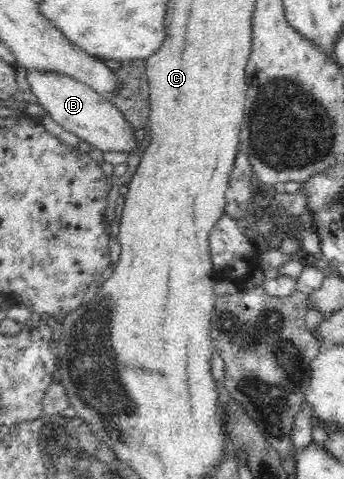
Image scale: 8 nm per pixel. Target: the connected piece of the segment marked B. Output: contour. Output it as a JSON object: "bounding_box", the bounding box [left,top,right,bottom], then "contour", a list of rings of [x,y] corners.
{"bounding_box":[26,68,139,152],"contour":[[[28,68],[26,78],[30,92],[37,96],[37,102],[43,105],[46,114],[49,114],[57,124],[65,130],[73,132],[80,140],[84,140],[93,148],[103,152],[139,152],[139,143],[135,143],[135,128],[127,122],[123,113],[109,100],[103,98],[89,86],[59,73],[59,71],[37,71]]]}

